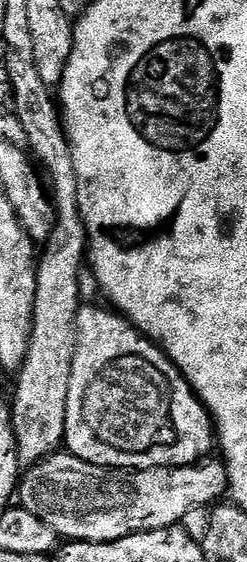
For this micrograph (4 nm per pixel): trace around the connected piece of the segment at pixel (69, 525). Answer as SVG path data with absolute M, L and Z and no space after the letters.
M59 450L53 456L46 457L40 463L35 464L33 468L25 469L24 475L20 480L20 504L27 508L36 518L44 521L51 530L60 538L65 538L70 542L89 542L92 544L108 544L112 540L119 540L125 536L131 536L137 532L151 532L161 528L173 528L181 525L189 512L197 508L206 508L219 503L221 496L225 497L228 492L228 479L226 477L226 466L221 459L207 458L196 464L186 464L182 468L139 468L131 470L128 468L105 468L84 462L80 458L71 456L69 451Z

